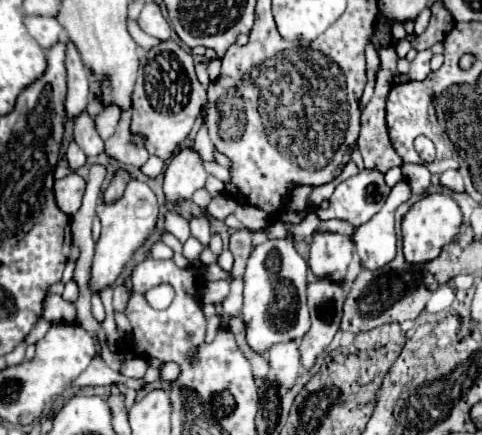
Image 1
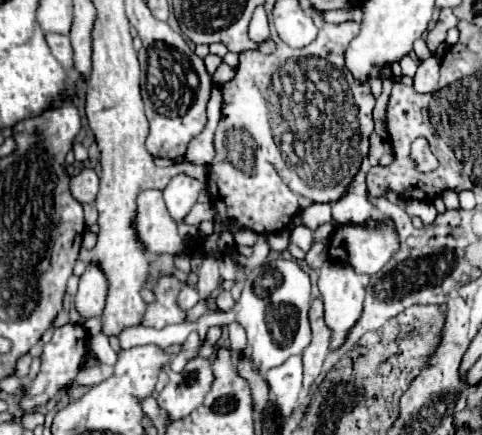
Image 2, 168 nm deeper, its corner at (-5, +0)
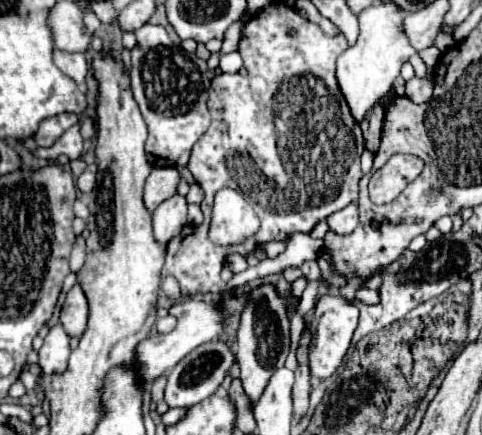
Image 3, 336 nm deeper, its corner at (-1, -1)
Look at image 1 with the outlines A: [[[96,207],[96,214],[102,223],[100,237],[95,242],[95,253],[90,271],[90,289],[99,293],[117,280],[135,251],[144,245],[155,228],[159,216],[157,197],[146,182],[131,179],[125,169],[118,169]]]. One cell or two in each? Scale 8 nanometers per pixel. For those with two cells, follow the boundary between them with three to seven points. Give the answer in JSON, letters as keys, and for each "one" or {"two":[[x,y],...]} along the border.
{"A":{"two":[[131,180],[125,185],[120,197],[111,202],[102,200]]}}

